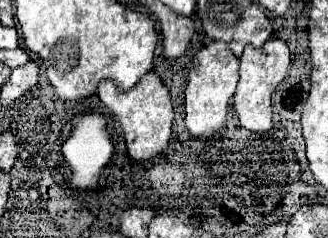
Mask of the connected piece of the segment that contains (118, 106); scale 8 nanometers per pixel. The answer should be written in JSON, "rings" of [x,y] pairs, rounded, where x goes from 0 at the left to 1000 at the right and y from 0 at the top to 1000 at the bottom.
{"rings":[[[451,298],[451,315],[433,315],[427,349],[402,366],[402,382],[366,382],[360,366],[348,366],[335,332],[317,332],[317,349],[305,349],[299,366],[299,408],[341,466],[341,483],[366,508],[396,660],[463,668],[506,634],[530,450],[518,424],[512,366],[488,340],[488,324],[470,298]]]}

